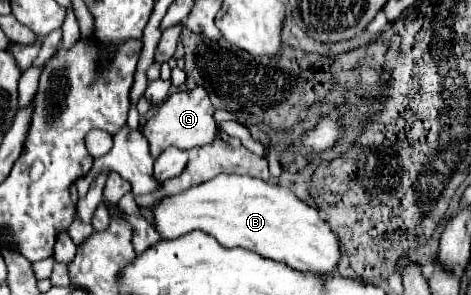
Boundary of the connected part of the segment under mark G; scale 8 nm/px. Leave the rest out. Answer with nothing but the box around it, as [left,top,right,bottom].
[144,87,216,159]

